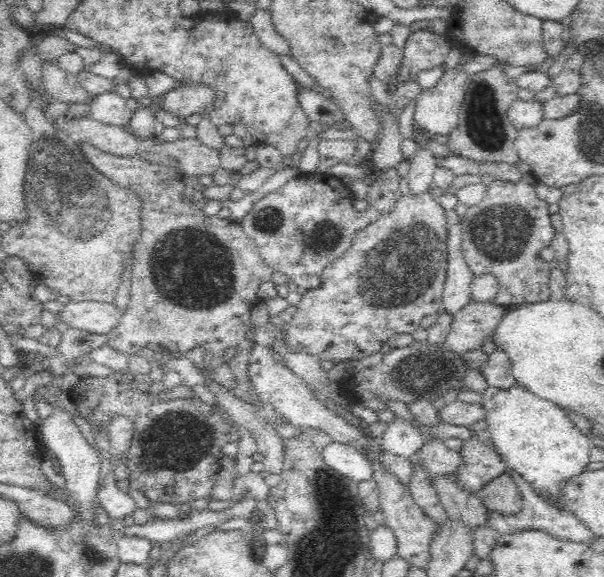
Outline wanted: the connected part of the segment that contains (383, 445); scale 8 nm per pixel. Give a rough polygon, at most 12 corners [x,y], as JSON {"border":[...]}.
{"border":[[402,416],[386,423],[379,447],[410,460],[426,437]]}

